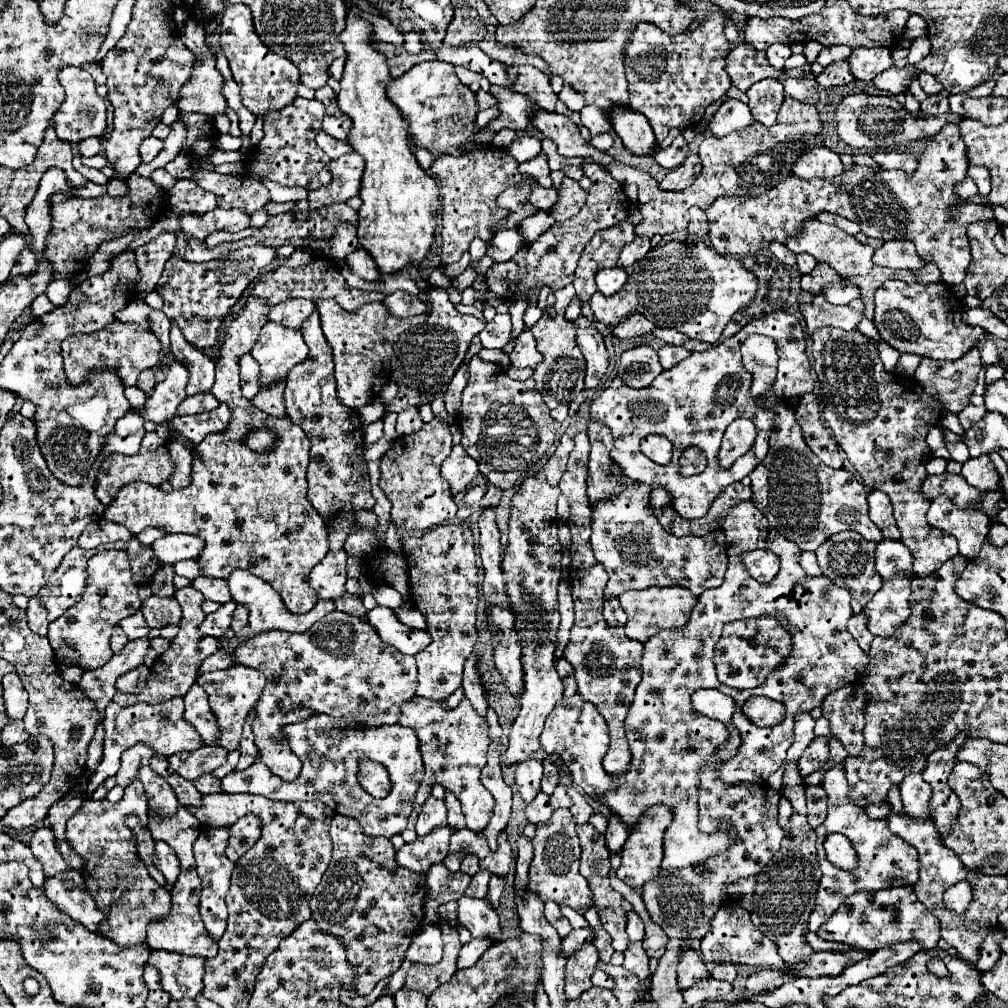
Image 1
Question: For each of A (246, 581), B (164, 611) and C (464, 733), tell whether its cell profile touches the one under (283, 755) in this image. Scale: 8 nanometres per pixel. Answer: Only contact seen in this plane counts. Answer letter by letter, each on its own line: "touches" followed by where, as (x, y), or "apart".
A: touches (294, 631)
B: apart
C: touches (400, 706)

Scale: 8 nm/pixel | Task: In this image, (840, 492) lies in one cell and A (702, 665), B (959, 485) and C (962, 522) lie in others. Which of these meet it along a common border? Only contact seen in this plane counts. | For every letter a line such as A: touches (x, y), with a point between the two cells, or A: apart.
A: touches (773, 527)
B: apart
C: apart

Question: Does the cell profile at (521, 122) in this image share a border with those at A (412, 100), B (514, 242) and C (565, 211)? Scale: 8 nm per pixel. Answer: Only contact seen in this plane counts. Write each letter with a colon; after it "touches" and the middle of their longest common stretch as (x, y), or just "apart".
A: touches (473, 138)
B: apart
C: apart

